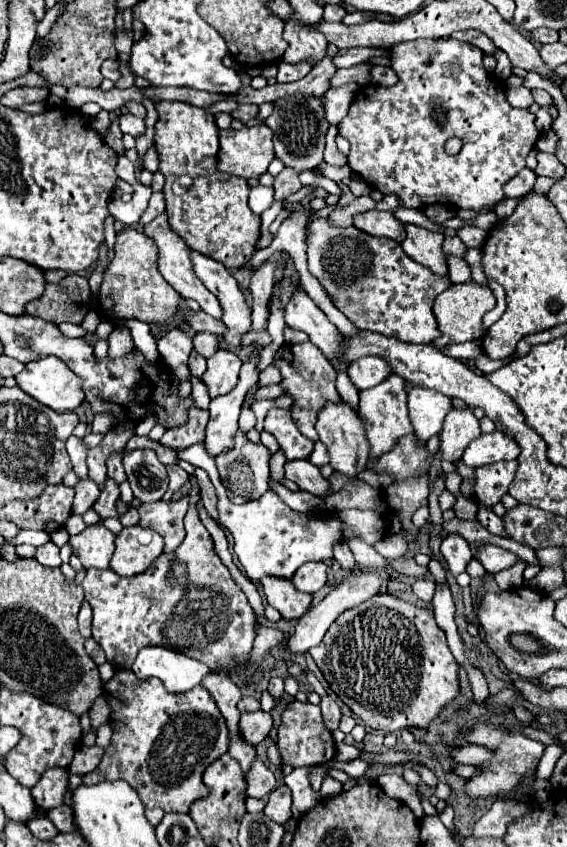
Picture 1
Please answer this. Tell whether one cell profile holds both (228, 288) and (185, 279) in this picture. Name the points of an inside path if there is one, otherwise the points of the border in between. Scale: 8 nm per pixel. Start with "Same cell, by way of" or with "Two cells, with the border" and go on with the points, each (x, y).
Two cells, with the border (189, 250), (194, 273), (218, 297), (218, 301), (220, 301), (224, 308), (222, 320)

